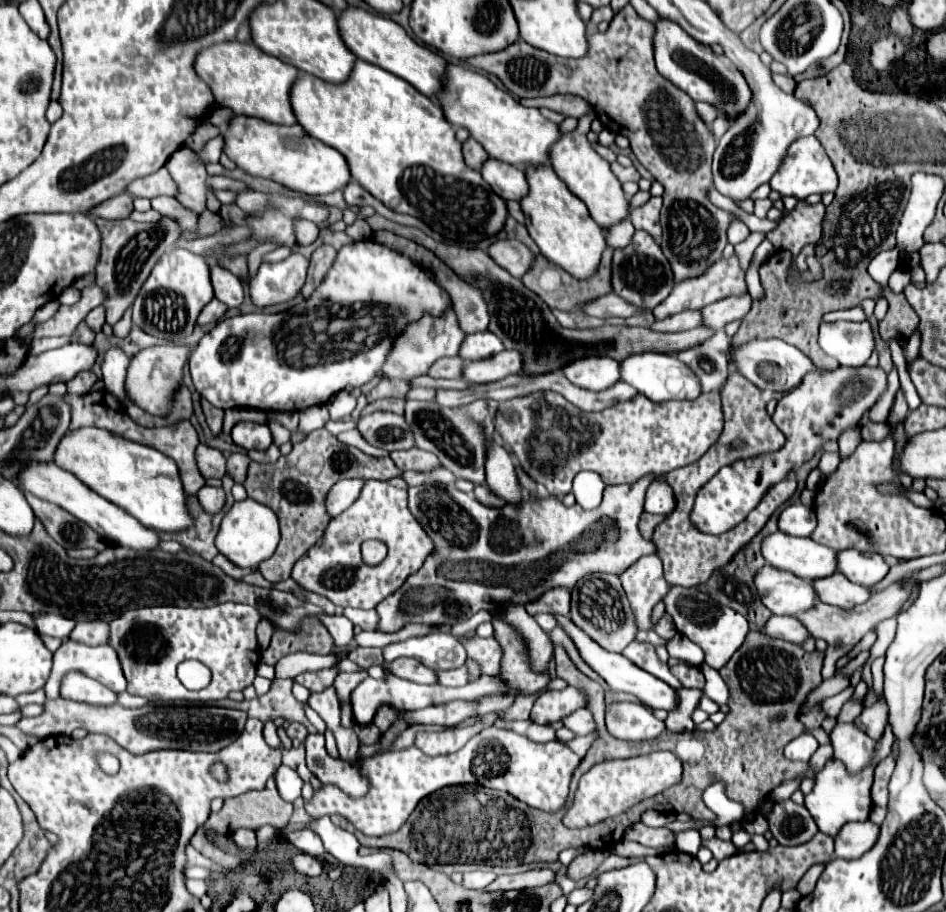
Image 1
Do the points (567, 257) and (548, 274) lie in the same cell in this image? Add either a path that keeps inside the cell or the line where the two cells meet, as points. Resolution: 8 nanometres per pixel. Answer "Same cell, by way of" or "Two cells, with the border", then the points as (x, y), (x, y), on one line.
Two cells, with the border (540, 254), (550, 263), (569, 273), (576, 281), (587, 281), (598, 272), (602, 255), (607, 246)

